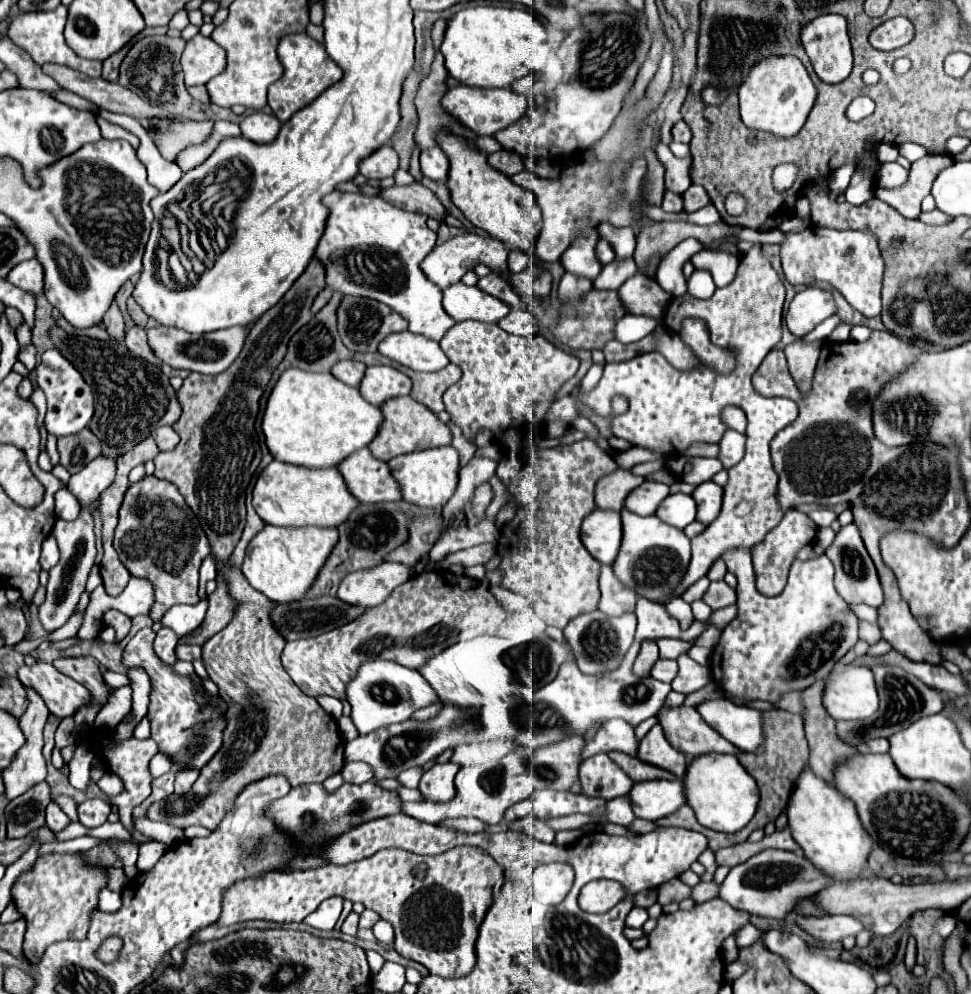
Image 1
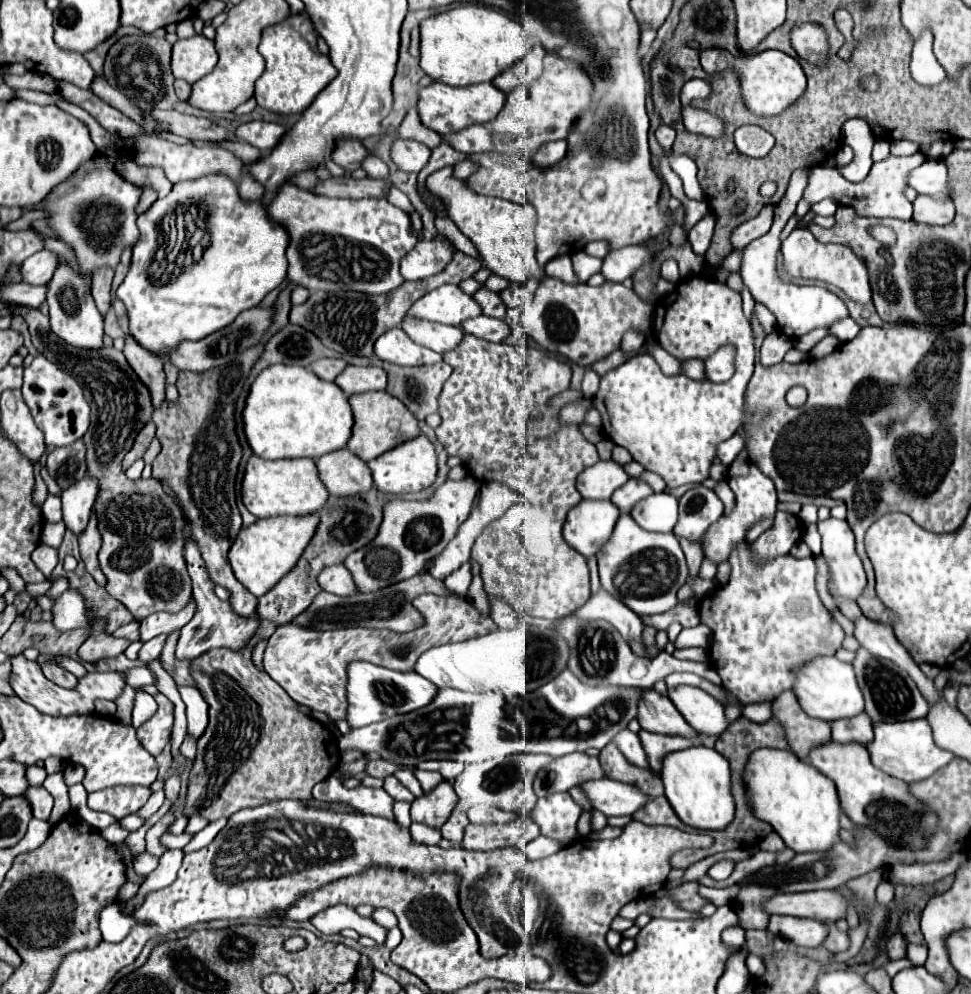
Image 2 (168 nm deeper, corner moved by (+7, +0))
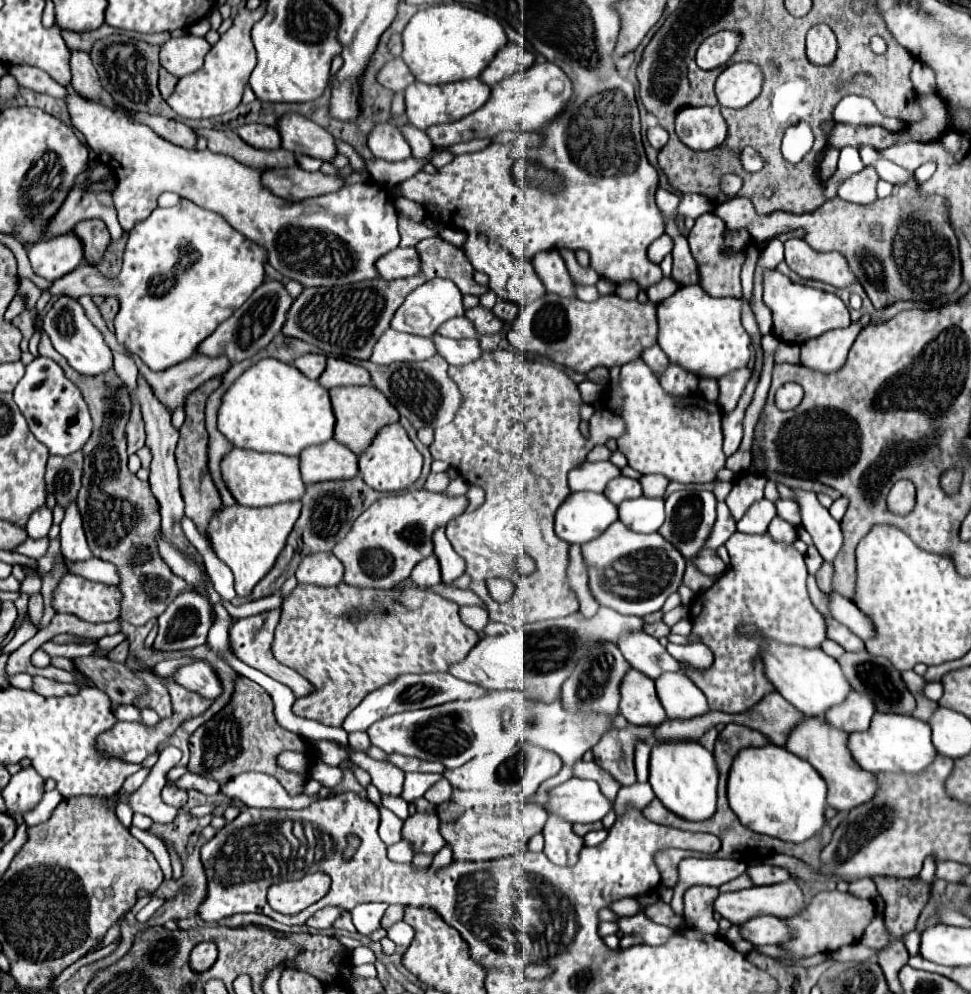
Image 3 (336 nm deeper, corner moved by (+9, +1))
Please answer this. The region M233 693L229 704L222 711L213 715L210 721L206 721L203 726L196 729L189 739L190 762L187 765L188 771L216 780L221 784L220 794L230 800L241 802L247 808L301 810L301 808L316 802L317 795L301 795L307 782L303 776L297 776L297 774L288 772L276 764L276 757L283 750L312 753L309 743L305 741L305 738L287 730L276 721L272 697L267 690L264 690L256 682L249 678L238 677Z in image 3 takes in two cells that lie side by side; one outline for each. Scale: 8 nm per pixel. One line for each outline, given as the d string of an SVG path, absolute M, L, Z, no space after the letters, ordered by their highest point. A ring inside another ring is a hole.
M238 677L233 693L229 704L196 729L189 739L188 771L211 777L211 780L216 780L221 785L243 772L261 771L276 778L286 793L301 795L307 781L303 776L280 768L276 764L276 757L283 750L312 753L309 743L276 721L272 697L256 682Z
M246 771L234 776L229 782L220 785L220 794L228 797L230 800L236 800L244 804L247 808L259 809L292 809L301 810L317 801L317 795L290 795L286 793L283 786L276 778L261 771Z

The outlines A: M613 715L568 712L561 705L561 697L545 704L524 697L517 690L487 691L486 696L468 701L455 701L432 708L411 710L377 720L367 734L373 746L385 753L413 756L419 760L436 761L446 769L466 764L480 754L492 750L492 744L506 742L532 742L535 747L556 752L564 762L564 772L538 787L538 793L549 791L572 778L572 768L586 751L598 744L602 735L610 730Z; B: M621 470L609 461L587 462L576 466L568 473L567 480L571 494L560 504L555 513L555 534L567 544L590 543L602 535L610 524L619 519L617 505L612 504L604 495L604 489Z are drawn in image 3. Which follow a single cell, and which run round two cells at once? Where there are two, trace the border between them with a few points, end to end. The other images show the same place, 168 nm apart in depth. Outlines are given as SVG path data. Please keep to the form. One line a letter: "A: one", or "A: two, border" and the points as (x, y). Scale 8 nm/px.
A: one
B: two, border (571, 492), (589, 490), (602, 493)

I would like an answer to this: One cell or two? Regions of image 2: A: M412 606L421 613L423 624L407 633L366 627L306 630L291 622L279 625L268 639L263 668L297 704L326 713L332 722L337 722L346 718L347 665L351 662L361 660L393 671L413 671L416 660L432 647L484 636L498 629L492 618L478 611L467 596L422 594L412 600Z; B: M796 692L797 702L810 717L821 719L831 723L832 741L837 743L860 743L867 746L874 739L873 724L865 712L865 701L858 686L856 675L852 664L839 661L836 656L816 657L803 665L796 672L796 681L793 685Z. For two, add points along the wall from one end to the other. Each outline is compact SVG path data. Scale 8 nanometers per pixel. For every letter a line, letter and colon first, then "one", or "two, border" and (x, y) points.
A: one
B: two, border (864, 712), (840, 718), (831, 724)

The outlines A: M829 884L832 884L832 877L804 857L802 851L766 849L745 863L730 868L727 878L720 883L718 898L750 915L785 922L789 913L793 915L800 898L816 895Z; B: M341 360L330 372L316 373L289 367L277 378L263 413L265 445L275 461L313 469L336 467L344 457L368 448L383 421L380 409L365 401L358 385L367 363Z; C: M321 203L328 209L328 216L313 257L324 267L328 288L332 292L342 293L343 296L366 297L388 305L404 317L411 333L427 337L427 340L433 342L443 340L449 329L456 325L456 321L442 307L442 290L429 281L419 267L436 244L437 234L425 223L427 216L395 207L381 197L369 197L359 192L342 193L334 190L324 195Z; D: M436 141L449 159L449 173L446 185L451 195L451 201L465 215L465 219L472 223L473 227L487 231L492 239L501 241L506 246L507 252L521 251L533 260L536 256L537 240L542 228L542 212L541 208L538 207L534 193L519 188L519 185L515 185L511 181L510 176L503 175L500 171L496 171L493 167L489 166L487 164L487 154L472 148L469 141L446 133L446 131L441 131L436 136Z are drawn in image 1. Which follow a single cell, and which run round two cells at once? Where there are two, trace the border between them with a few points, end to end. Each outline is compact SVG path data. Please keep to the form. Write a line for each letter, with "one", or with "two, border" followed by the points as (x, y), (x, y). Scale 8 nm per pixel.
A: one
B: two, border (330, 371), (343, 382), (357, 387)
C: one
D: one

